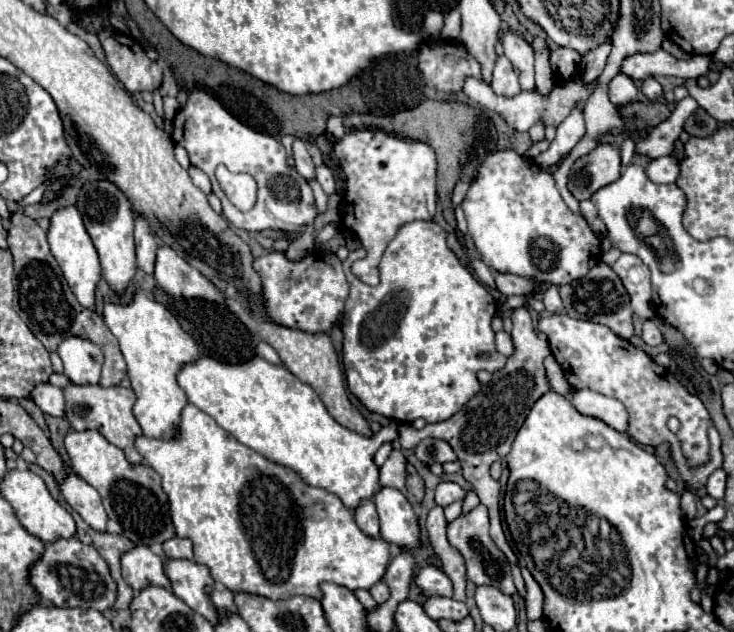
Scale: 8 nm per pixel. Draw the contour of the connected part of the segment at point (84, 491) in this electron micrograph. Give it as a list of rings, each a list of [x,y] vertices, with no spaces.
[[[70,473],[68,481],[60,485],[60,499],[64,499],[72,509],[76,509],[92,529],[106,531],[108,515],[102,507],[100,493],[86,481],[82,481],[78,475]]]

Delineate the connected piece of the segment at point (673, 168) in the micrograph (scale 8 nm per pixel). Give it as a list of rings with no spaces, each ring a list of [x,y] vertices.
[[[658,157],[652,159],[646,167],[644,167],[646,175],[650,181],[654,183],[674,183],[676,177],[680,175],[680,165],[674,157]]]

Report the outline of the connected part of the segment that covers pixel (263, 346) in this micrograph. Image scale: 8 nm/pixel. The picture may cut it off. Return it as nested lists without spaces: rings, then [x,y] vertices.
[[[264,341],[256,347],[256,355],[260,355],[262,359],[266,359],[266,361],[268,361],[268,363],[272,363],[272,365],[282,365],[282,361],[280,361],[278,353],[276,353],[268,343],[264,343]]]

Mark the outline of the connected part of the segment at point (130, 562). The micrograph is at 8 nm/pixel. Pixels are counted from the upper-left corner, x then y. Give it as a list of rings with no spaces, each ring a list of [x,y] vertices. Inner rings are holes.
[[[136,545],[122,557],[122,577],[138,593],[148,585],[170,589],[164,573],[164,559],[154,555],[146,545]]]

